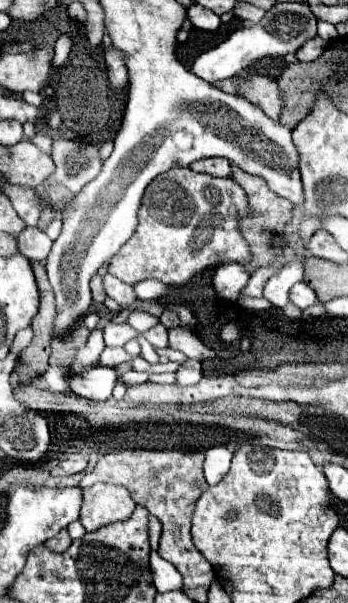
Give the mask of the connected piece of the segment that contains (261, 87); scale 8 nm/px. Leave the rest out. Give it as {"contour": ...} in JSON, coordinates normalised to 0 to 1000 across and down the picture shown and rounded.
{"contour":[[[733,128],[733,134],[710,134],[710,141],[698,141],[698,154],[687,161],[721,167],[733,177],[750,177],[750,184],[767,194],[802,204],[802,191],[813,184],[813,164],[790,131]]]}

